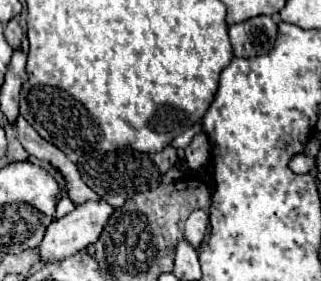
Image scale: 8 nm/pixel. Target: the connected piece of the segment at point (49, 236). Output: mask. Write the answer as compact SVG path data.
M101 198L101 200L89 200L89 202L85 202L85 204L79 204L79 206L75 206L75 210L73 210L71 214L67 214L65 218L53 220L53 222L49 224L47 232L45 232L43 242L41 242L39 248L37 248L39 254L41 254L41 258L43 258L45 262L53 262L53 260L69 258L69 256L77 254L79 250L85 250L89 244L93 244L93 242L99 238L103 226L107 224L107 220L109 220L109 216L111 216L113 212L115 212L115 208L113 208L107 200Z

